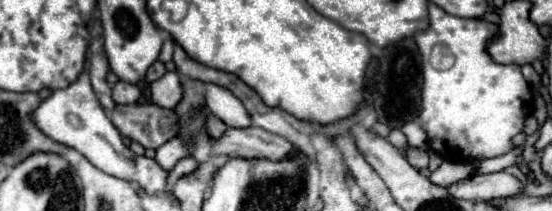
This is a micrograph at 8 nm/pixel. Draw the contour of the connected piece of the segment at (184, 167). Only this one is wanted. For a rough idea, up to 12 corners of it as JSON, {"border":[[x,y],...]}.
{"border":[[194,158],[180,160],[168,172],[168,184],[172,186],[186,174],[198,168]]}

